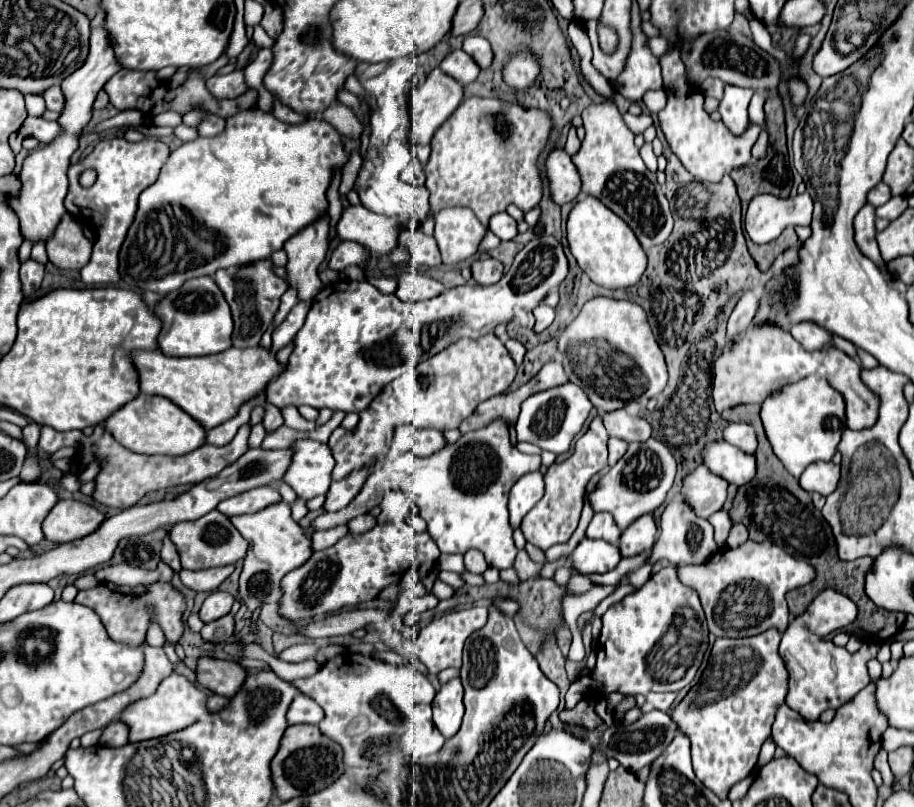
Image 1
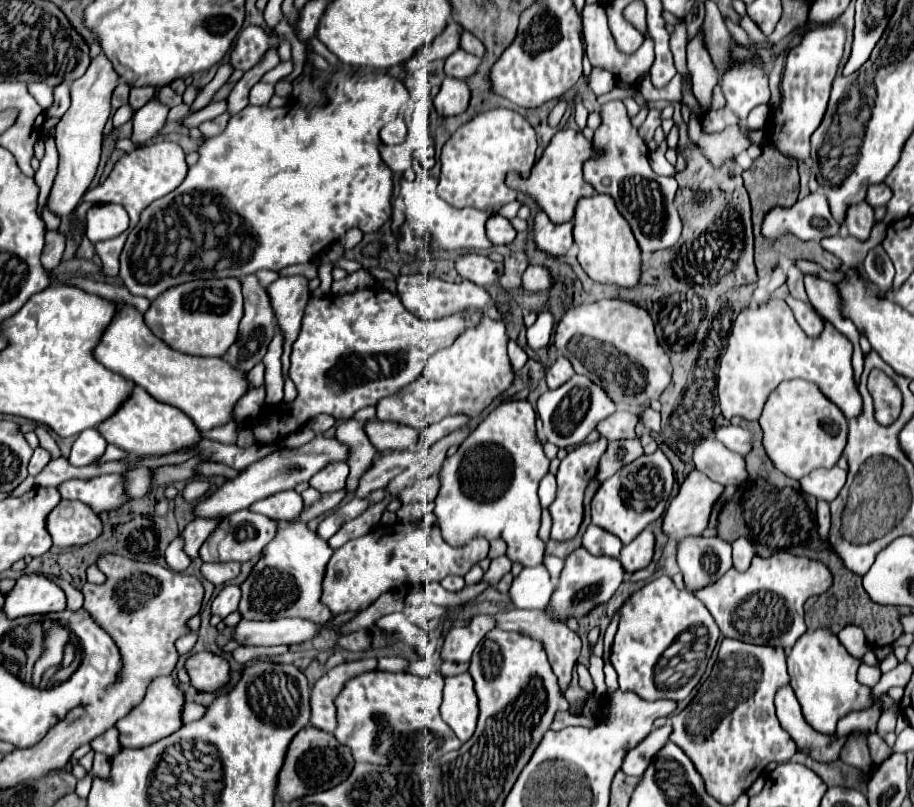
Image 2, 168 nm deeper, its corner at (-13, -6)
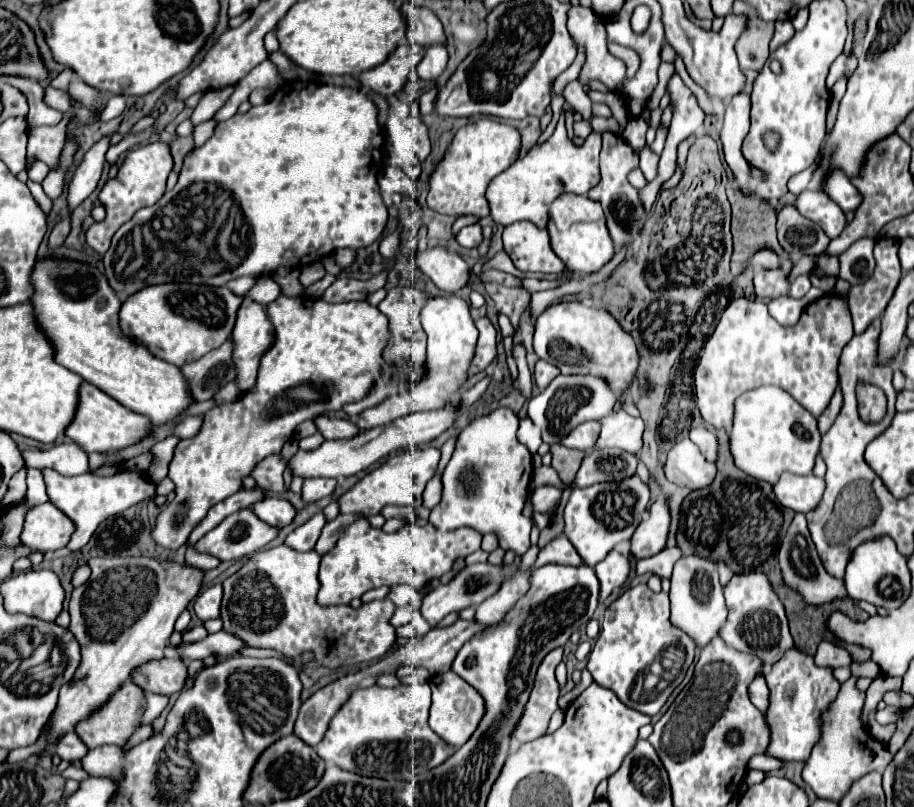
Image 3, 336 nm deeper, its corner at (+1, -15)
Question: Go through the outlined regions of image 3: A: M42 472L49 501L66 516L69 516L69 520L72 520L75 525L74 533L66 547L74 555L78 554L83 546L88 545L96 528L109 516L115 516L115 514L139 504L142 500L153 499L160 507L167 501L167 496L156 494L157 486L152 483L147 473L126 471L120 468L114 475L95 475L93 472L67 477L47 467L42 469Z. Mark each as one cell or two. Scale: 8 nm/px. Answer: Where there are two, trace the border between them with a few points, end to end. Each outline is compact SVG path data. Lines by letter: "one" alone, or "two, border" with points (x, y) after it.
A: one

